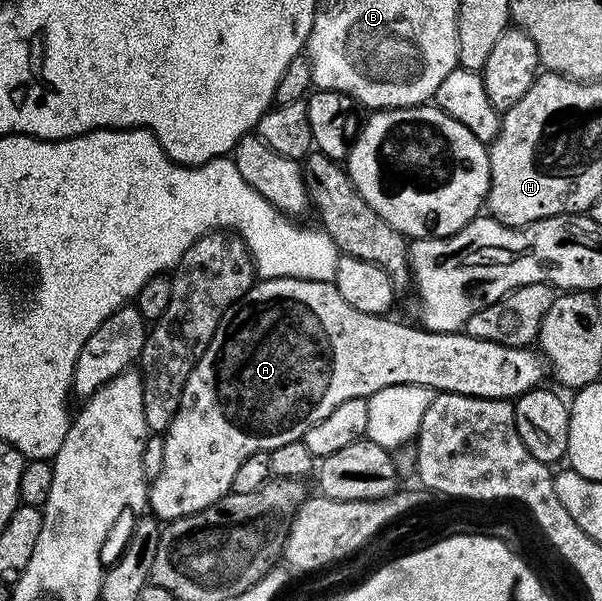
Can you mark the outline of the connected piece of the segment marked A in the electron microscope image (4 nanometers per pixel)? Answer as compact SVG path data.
M263 278L255 281L250 287L250 291L237 302L233 302L230 309L218 324L218 331L212 336L208 348L198 357L198 363L194 365L193 372L188 376L186 387L182 390L182 398L178 402L178 410L174 413L174 418L164 431L162 447L164 448L164 464L160 472L153 478L148 486L148 506L153 517L159 520L173 520L183 518L189 514L200 512L212 504L216 504L225 496L231 493L230 485L232 476L236 476L236 468L248 460L248 456L261 454L280 448L280 444L292 444L299 441L336 404L344 404L344 400L353 398L367 399L371 394L380 392L380 388L389 386L426 386L431 392L445 392L447 394L463 394L464 396L476 396L477 398L504 398L516 400L524 392L535 389L542 377L547 377L548 370L544 365L544 359L537 349L526 346L505 346L492 340L476 340L471 334L465 332L455 332L445 334L419 328L417 325L405 326L402 322L393 322L393 317L380 314L369 314L360 312L360 308L352 308L344 296L340 296L338 287L333 281L317 282L307 278Z

